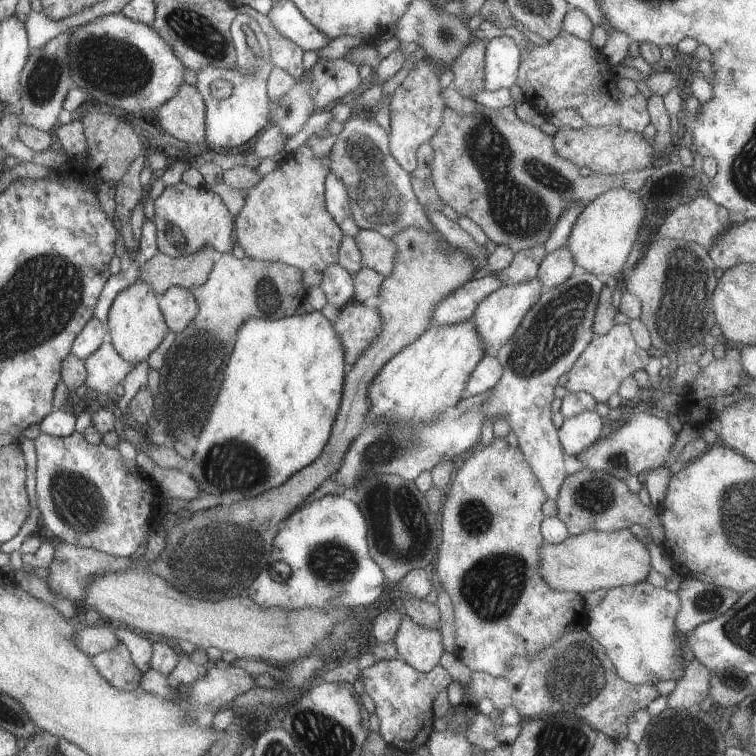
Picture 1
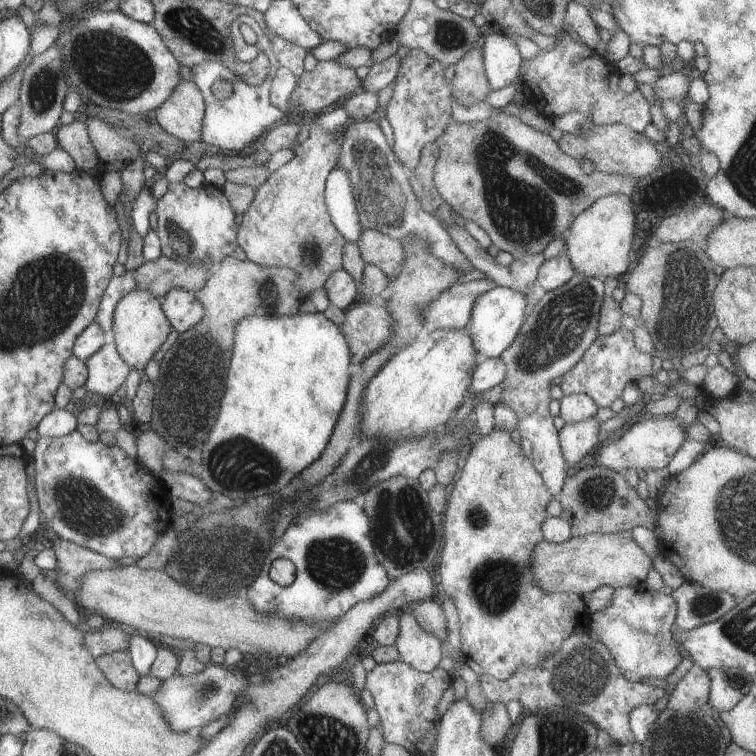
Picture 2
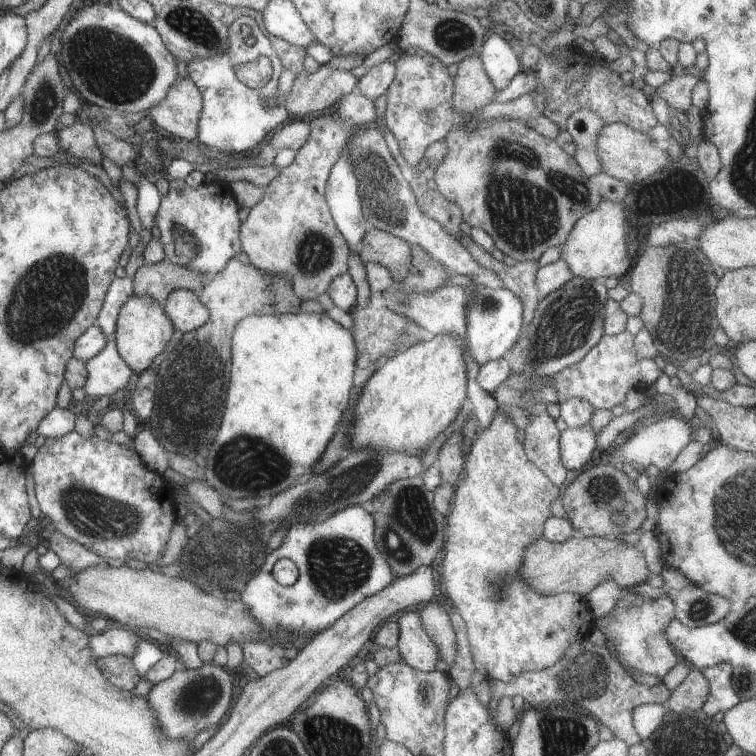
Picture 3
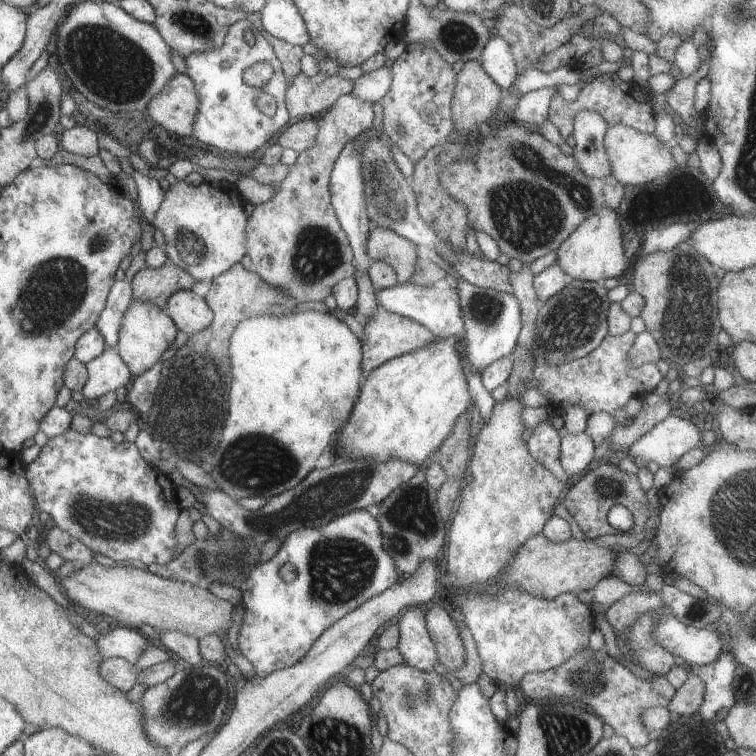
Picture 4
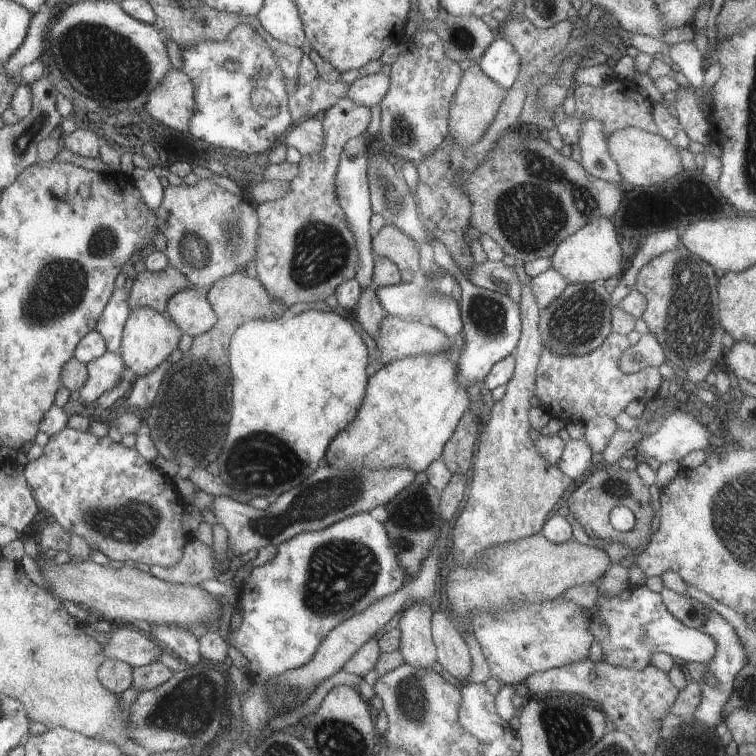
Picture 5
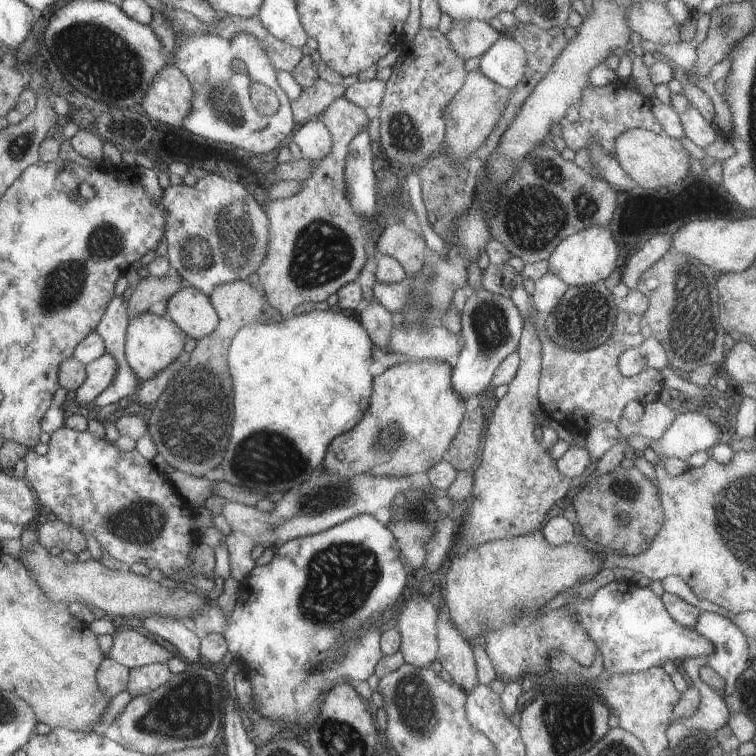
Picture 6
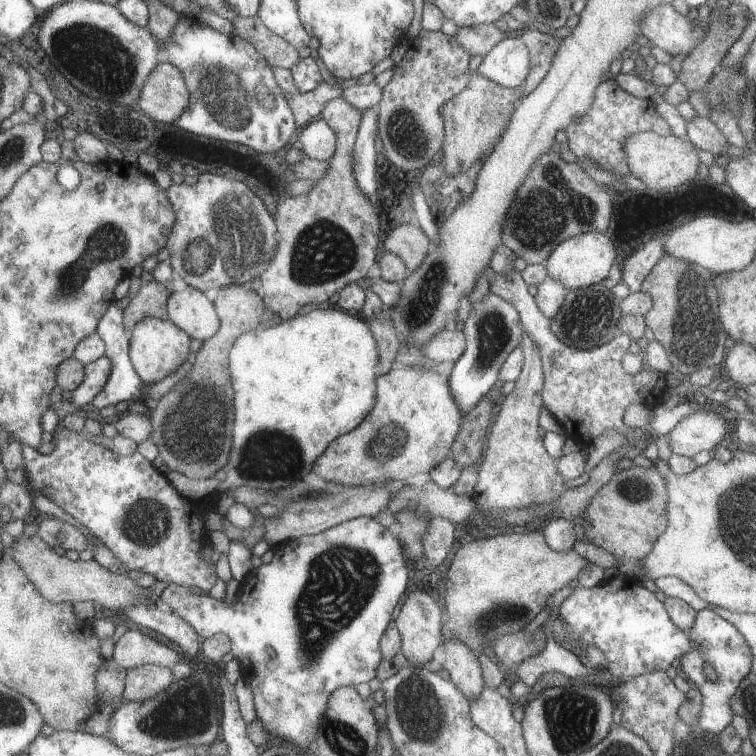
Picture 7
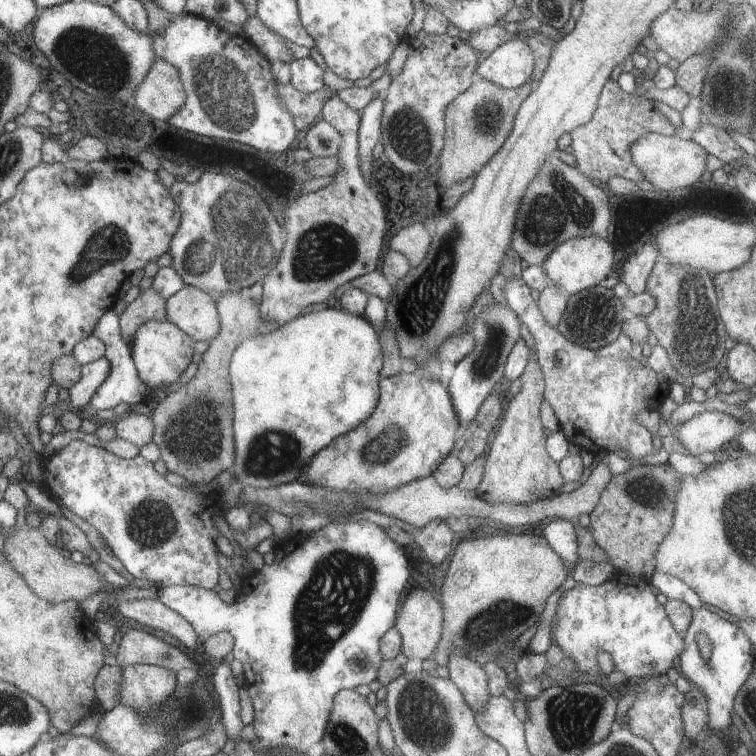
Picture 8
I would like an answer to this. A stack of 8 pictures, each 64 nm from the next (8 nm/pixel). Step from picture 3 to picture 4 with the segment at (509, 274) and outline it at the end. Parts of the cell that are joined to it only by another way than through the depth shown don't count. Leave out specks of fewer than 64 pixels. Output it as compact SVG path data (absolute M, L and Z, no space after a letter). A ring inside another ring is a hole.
M524 264L520 272L510 270L510 283L513 296L521 304L522 329L517 349L512 353L513 370L508 378L510 400L497 402L491 418L476 438L473 446L472 459L468 467L468 474L472 480L468 480L466 486L461 488L460 507L448 524L445 547L442 556L446 559L446 570L450 579L450 587L453 591L453 600L459 605L460 612L464 616L464 624L468 626L477 647L482 673L492 678L493 681L516 687L519 681L527 674L540 673L557 668L567 659L575 656L582 648L589 646L590 635L595 630L594 615L590 608L578 600L576 593L563 593L553 600L534 597L532 593L525 592L519 587L493 587L489 581L496 579L515 560L517 551L535 535L542 535L548 518L552 516L554 504L558 502L562 490L566 488L566 481L557 480L544 465L534 460L527 442L522 440L524 422L521 411L524 408L520 395L524 394L526 387L523 385L532 378L532 370L535 366L531 350L536 345L536 318L542 306L533 286L535 275L529 270L528 264Z

